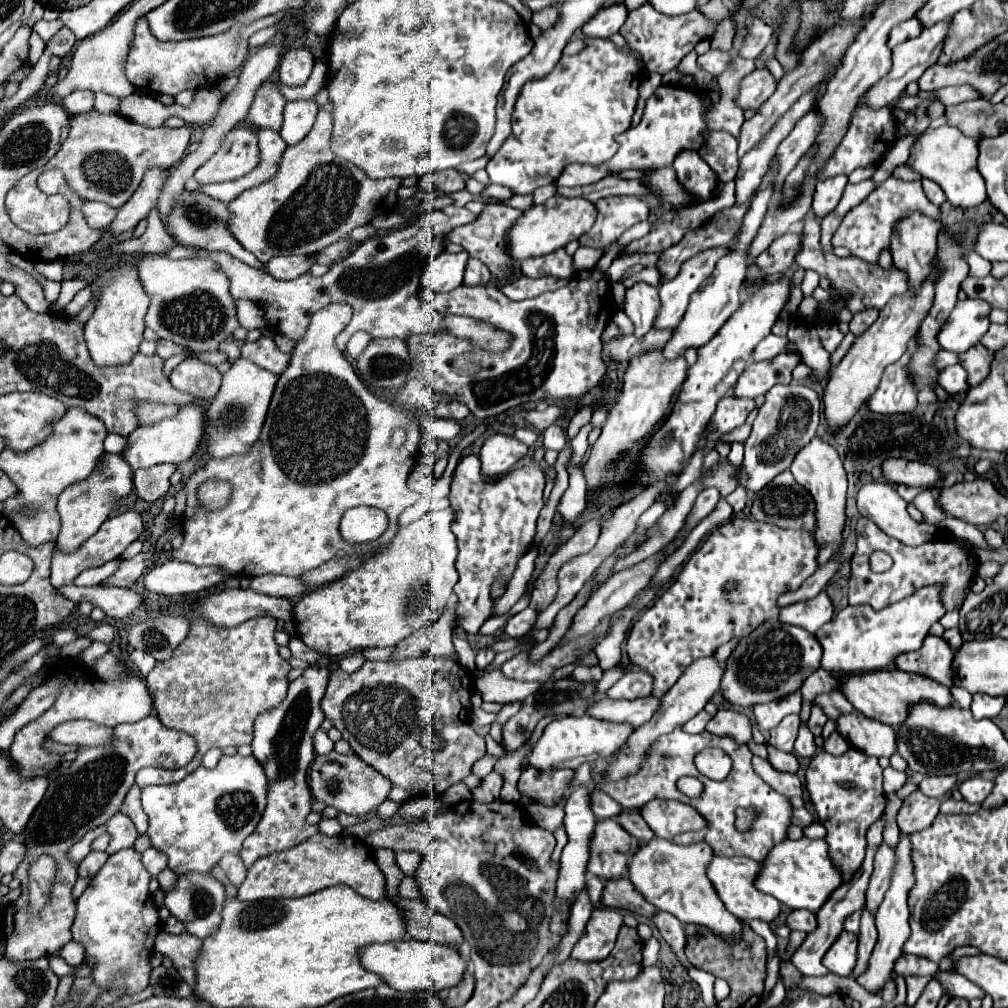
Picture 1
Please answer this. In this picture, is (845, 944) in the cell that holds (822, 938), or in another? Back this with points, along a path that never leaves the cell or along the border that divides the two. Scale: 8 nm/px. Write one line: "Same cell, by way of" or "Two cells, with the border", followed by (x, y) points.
Two cells, with the border (830, 972), (825, 968), (822, 959), (844, 929)

